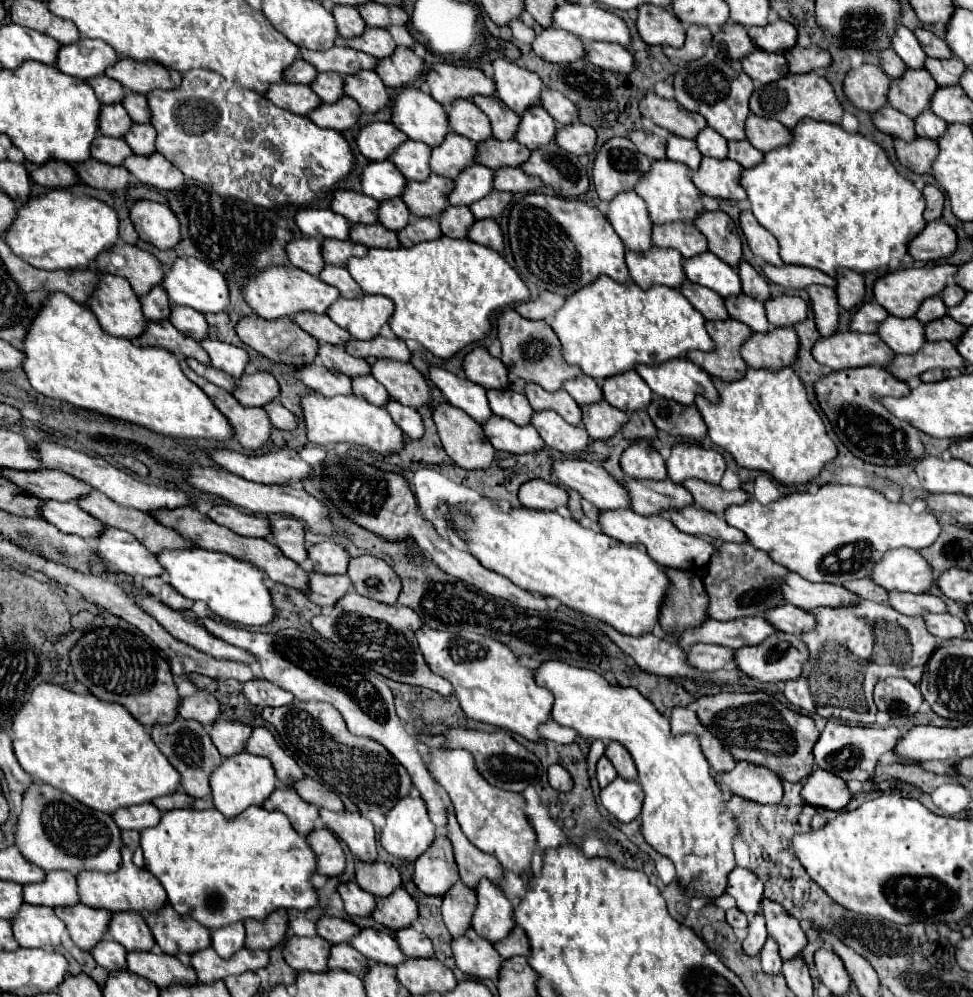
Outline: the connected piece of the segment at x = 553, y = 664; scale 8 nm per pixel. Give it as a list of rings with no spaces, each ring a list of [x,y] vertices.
[[[544,661],[534,671],[534,681],[540,687],[554,691],[554,707],[550,719],[574,729],[578,735],[586,739],[600,739],[600,741],[618,741],[622,743],[628,753],[632,755],[638,767],[638,779],[644,789],[644,805],[642,805],[642,835],[644,839],[662,855],[666,855],[674,865],[680,883],[688,889],[690,895],[696,897],[718,897],[726,891],[726,877],[736,867],[732,839],[738,833],[734,817],[726,811],[724,803],[730,793],[720,789],[714,781],[708,761],[702,757],[700,741],[696,735],[672,735],[670,723],[664,715],[656,711],[656,707],[640,695],[634,687],[620,687],[610,685],[600,673],[584,667],[574,667],[562,661]]]

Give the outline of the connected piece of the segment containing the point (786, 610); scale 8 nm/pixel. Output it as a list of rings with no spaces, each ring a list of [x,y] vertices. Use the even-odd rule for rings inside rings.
[[[780,605],[776,609],[766,611],[764,615],[778,631],[800,635],[804,631],[812,631],[816,627],[816,617],[810,611],[804,611],[796,605]]]

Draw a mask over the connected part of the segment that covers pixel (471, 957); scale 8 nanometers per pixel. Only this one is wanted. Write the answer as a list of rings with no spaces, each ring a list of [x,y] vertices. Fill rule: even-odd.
[[[470,929],[464,937],[452,941],[452,953],[456,967],[468,977],[496,981],[500,975],[502,957],[496,953],[494,945],[482,937],[476,937],[476,931]]]

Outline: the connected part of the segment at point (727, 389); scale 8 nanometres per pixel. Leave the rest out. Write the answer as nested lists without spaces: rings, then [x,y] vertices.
[[[748,367],[744,379],[734,383],[714,379],[714,385],[720,401],[710,403],[698,397],[696,407],[708,425],[714,445],[728,451],[740,467],[768,473],[782,485],[806,485],[820,475],[826,463],[838,457],[822,417],[812,407],[804,383],[792,369],[772,373]]]

